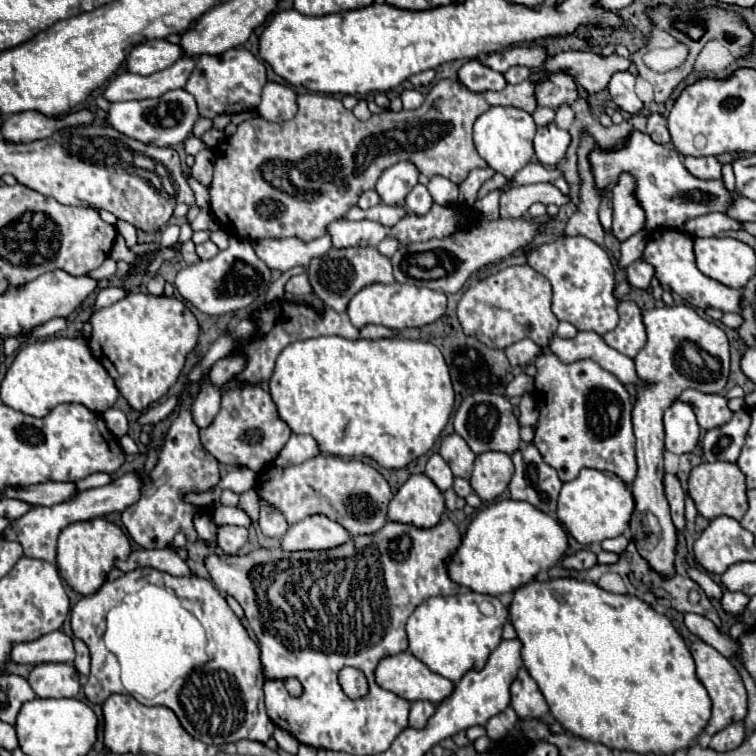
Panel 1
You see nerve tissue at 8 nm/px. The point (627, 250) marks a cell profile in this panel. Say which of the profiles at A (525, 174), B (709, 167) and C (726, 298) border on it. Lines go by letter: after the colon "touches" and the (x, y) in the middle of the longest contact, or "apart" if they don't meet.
A: apart
B: apart
C: touches (645, 244)

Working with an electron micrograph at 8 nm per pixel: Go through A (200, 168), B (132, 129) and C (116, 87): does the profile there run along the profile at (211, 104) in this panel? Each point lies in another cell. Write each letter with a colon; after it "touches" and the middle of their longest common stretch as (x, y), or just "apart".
A: apart
B: touches (193, 98)
C: touches (190, 73)

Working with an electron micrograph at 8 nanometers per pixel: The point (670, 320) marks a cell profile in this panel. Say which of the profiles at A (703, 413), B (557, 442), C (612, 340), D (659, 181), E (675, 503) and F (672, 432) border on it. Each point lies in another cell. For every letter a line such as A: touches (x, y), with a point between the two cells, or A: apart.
A: touches (700, 391)
B: touches (634, 445)
C: touches (646, 334)
D: apart
E: touches (668, 504)
F: touches (662, 423)

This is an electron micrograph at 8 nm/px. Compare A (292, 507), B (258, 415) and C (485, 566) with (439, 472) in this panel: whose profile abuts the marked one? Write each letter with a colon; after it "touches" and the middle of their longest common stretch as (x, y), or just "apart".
A: apart
B: apart
C: apart

